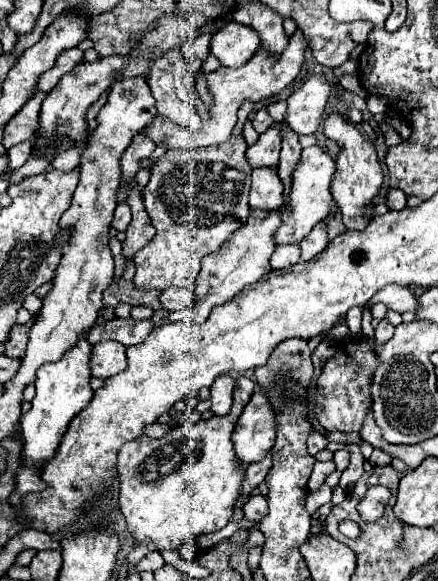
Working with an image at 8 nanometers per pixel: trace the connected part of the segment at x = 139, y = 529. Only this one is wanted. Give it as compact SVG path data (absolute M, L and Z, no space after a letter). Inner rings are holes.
M247 376L237 378L237 388L233 392L233 406L227 416L213 416L209 420L201 420L197 424L177 424L173 426L163 438L155 440L149 436L139 436L121 446L117 458L117 472L119 472L119 506L121 514L125 516L127 530L135 542L143 542L149 552L163 552L163 550L179 550L185 542L195 542L201 534L221 530L231 514L233 506L239 500L241 480L245 470L237 462L233 452L231 434L241 416L241 410L247 406L253 394L255 382Z

